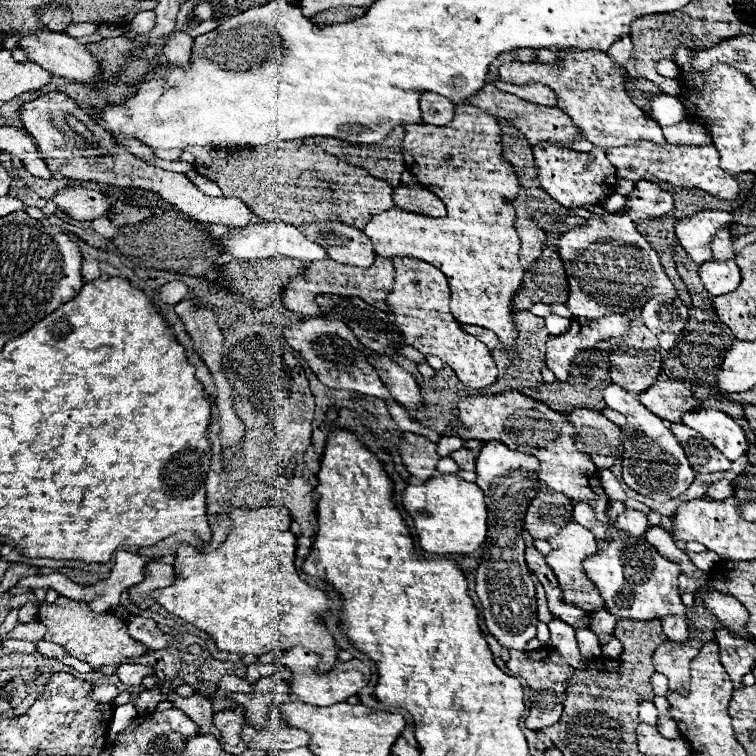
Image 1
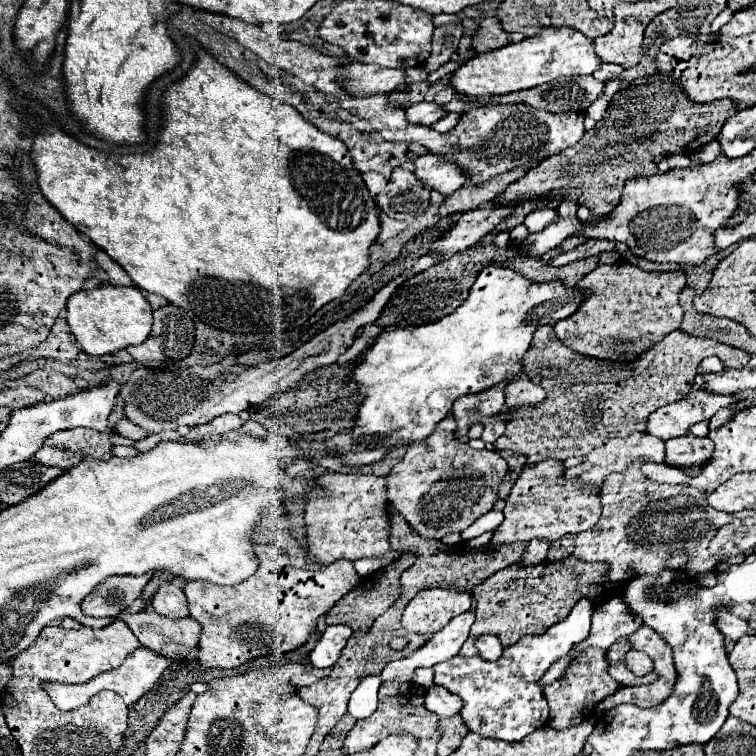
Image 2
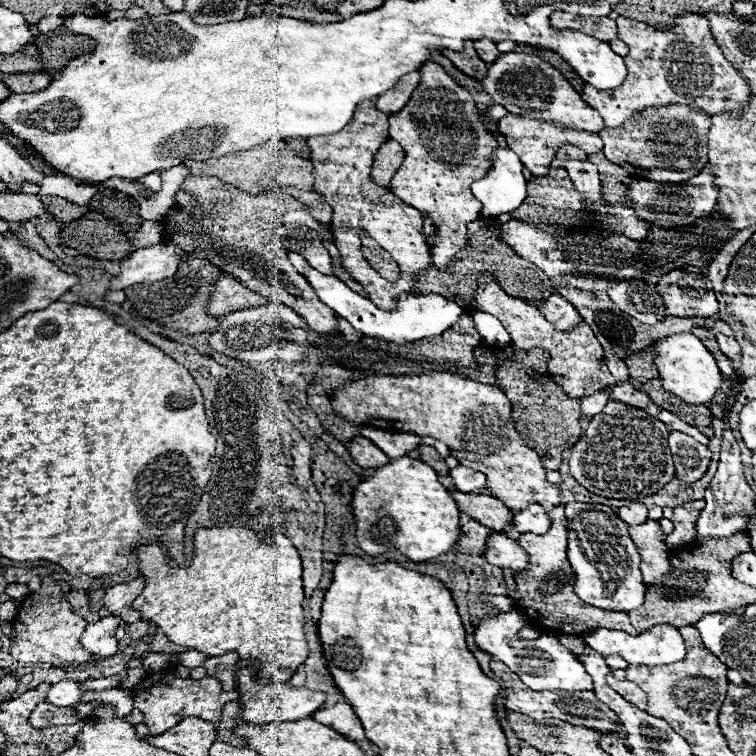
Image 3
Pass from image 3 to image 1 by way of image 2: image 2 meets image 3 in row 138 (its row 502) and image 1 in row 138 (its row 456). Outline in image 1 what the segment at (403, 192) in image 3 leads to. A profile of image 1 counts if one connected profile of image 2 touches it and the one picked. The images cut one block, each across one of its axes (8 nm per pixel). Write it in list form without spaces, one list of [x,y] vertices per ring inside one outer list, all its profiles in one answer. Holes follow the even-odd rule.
[[[458,102],[452,122],[444,126],[434,124],[406,124],[404,126],[404,142],[400,146],[404,154],[406,170],[430,192],[434,192],[446,206],[446,218],[429,219],[417,217],[414,213],[406,212],[395,206],[394,208],[377,214],[366,224],[364,234],[372,240],[374,252],[392,260],[392,256],[412,256],[420,258],[432,266],[436,266],[450,284],[450,312],[460,324],[474,324],[496,332],[496,336],[504,344],[516,342],[516,330],[510,322],[512,310],[510,300],[520,288],[520,280],[524,268],[520,264],[520,238],[514,228],[514,198],[518,196],[520,184],[512,166],[504,160],[502,152],[502,130],[498,120],[472,106],[470,102]]]

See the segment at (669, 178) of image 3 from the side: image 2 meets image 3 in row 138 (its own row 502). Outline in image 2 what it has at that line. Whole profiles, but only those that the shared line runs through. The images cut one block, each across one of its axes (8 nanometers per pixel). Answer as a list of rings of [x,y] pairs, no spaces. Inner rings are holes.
[[[632,464],[624,472],[612,472],[602,484],[602,516],[598,524],[576,536],[574,556],[584,562],[610,564],[612,582],[626,580],[634,574],[654,574],[666,570],[666,560],[686,554],[690,562],[682,572],[698,576],[712,572],[718,562],[708,554],[708,544],[716,532],[736,520],[736,514],[724,514],[710,508],[706,494],[688,484],[658,484],[642,474],[642,464]]]

